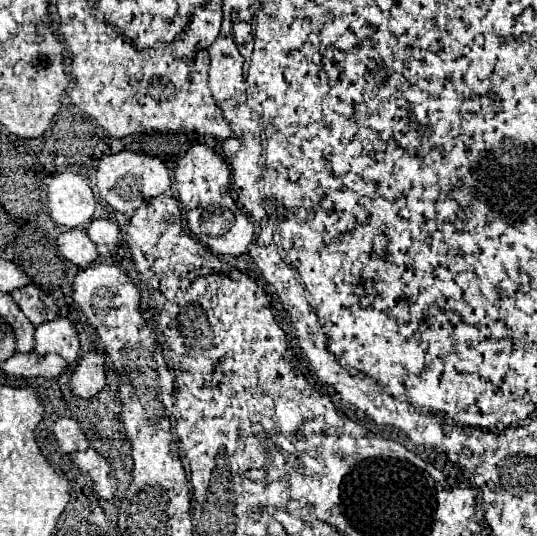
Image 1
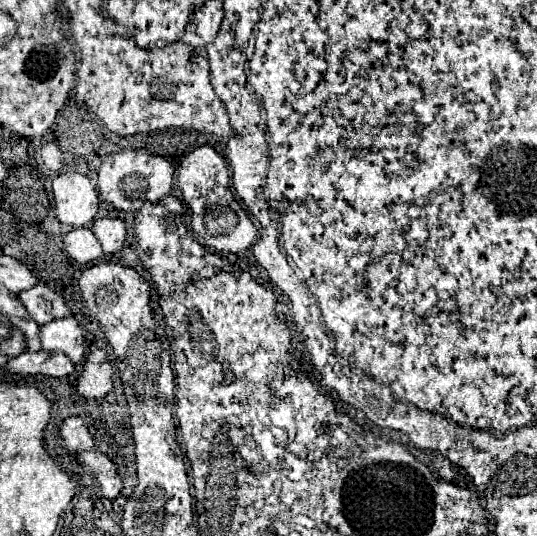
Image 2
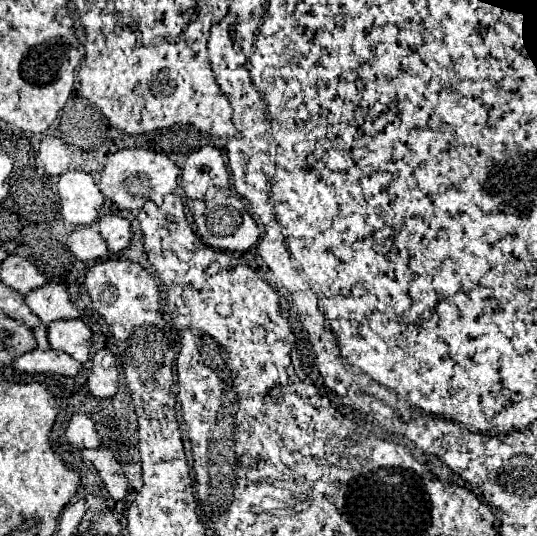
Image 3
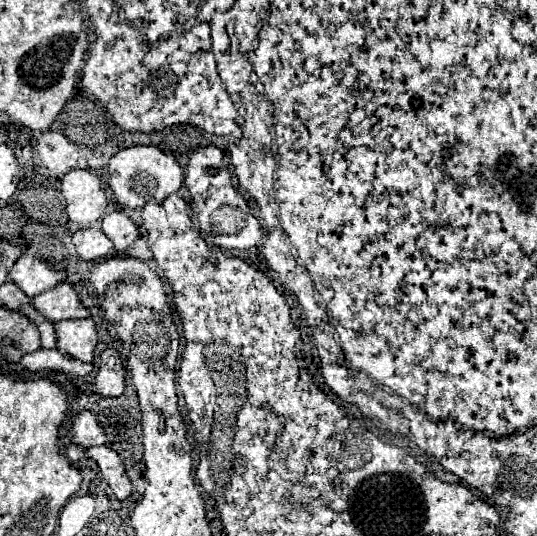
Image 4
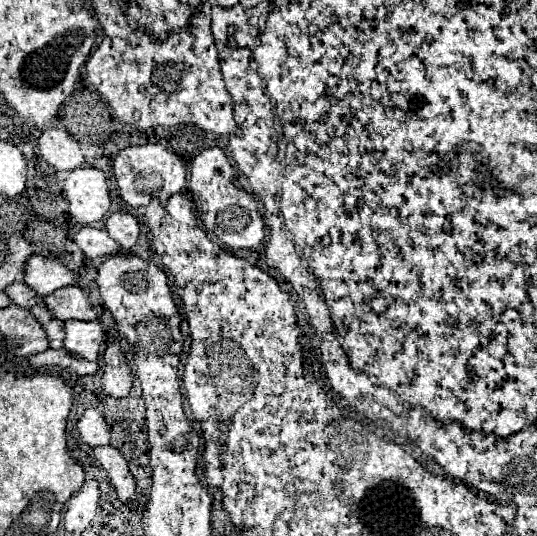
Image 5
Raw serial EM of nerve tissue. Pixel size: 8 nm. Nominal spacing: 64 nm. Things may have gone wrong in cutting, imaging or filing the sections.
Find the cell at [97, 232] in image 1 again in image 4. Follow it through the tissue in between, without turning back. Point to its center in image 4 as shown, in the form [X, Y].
[117, 226]

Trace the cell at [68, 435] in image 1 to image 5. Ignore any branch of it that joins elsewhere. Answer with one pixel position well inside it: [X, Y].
[92, 428]

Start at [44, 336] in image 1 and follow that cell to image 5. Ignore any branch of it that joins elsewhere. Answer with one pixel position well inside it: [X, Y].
[85, 338]

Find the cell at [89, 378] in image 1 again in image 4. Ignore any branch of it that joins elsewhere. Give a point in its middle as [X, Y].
[111, 373]

